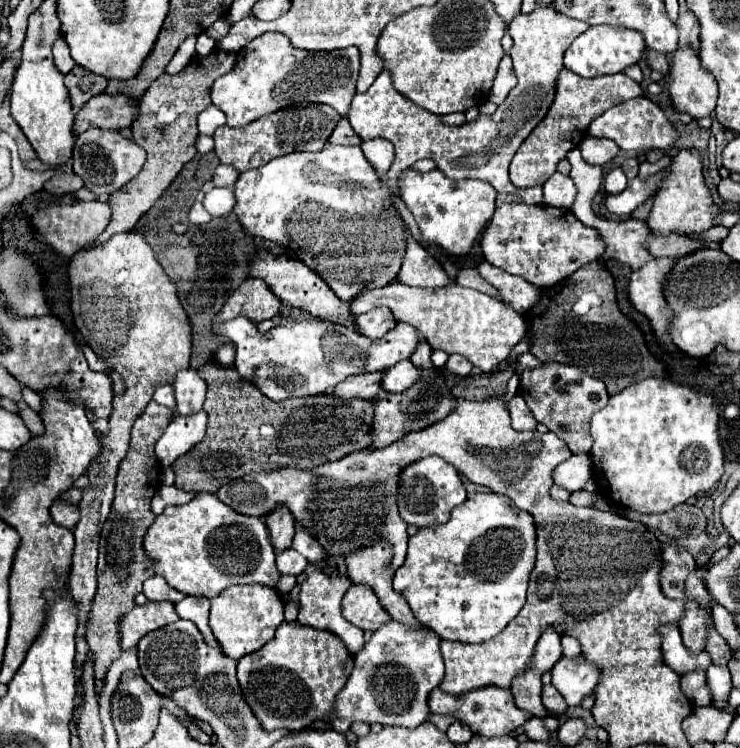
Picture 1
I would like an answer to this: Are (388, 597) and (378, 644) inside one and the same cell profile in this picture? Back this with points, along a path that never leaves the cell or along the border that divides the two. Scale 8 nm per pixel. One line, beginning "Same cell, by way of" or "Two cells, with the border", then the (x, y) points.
Two cells, with the border (390, 619), (406, 623), (408, 626), (420, 626), (420, 624)

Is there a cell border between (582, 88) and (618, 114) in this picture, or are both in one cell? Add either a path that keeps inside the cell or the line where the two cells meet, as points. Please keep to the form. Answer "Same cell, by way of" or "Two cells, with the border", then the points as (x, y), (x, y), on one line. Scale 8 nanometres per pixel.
Two cells, with the border (586, 136), (589, 125), (599, 115), (605, 113), (607, 109), (629, 99), (643, 96)

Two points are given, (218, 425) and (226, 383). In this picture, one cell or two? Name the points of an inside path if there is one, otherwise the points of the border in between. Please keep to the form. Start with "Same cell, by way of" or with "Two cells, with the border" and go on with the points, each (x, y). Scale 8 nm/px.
Same cell, by way of (213, 419)

